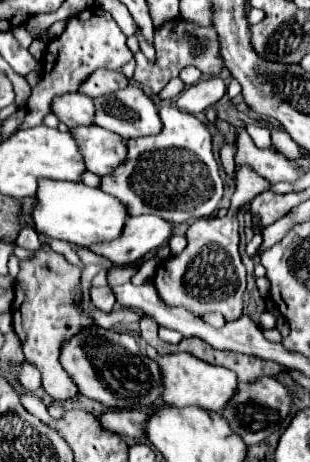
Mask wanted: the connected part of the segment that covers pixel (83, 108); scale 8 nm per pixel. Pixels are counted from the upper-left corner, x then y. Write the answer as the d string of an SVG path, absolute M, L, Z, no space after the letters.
M65 92L51 102L51 112L69 128L93 124L93 110L93 100L81 92Z

